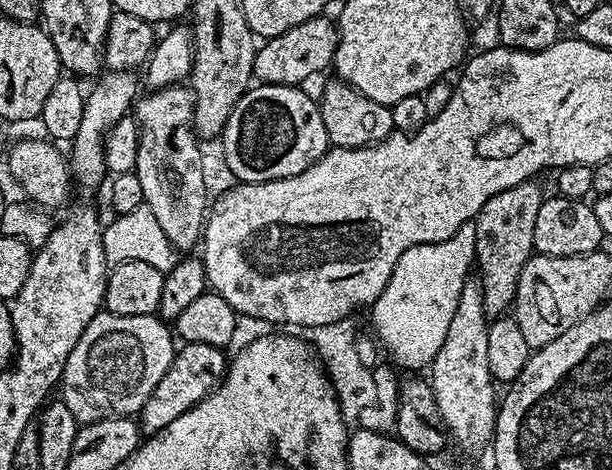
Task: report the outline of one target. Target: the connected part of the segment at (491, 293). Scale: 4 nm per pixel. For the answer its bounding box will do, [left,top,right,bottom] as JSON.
[475,181,543,320]

